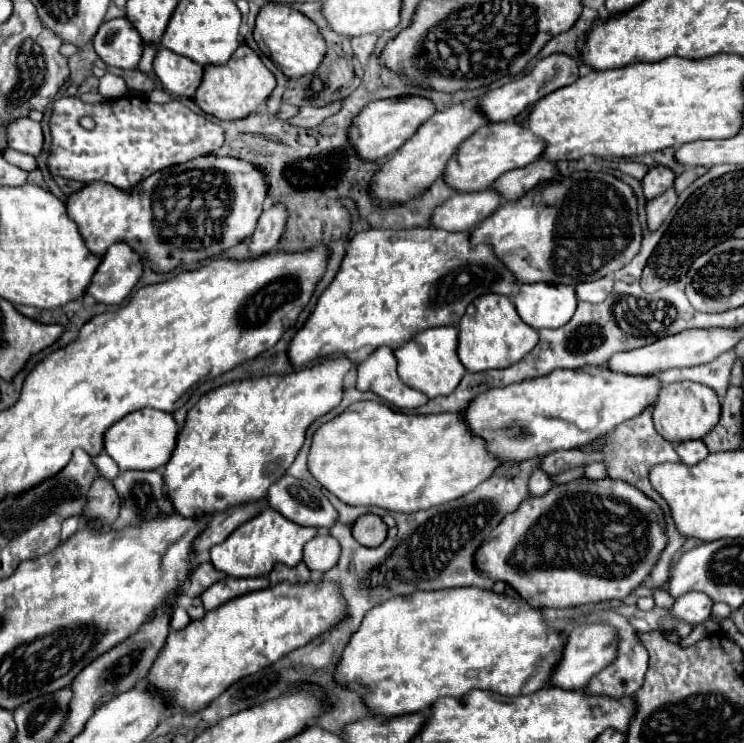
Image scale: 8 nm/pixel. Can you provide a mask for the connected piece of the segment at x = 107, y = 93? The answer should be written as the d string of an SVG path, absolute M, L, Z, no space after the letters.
M105 73L99 79L99 93L105 99L119 99L119 97L127 95L127 85L125 85L125 81L121 77L117 77L113 73Z

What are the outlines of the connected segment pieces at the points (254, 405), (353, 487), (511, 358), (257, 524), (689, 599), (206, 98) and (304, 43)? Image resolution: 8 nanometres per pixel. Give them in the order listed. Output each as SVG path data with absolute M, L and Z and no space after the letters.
M331 359L289 375L235 381L205 393L187 413L185 425L179 431L177 447L173 449L173 459L165 465L165 493L171 499L173 509L183 517L209 517L235 505L265 499L269 485L279 481L295 461L297 451L305 441L307 427L341 403L343 377L351 367L353 363L349 359Z
M377 401L353 403L341 415L317 427L307 461L309 473L339 501L347 505L381 507L401 513L415 513L463 497L471 493L479 483L489 479L497 465L497 459L487 453L483 439L473 437L465 429L461 413L405 415L391 411Z
M485 293L469 303L459 325L459 349L457 355L467 371L487 371L487 369L505 369L521 361L539 341L539 335L533 327L521 321L515 311L513 301L507 295Z
M267 507L247 523L239 525L223 543L211 549L211 563L231 577L263 577L269 575L275 563L293 567L303 561L303 545L317 535L315 527L303 527L285 519L275 509Z
M697 591L685 593L679 599L675 599L673 607L659 621L659 631L665 633L665 635L669 635L671 627L677 625L677 619L685 621L689 625L699 625L699 623L703 623L703 621L709 619L711 605L713 605L713 601L705 593L697 593Z
M239 45L227 65L209 65L203 75L203 83L195 93L195 103L217 119L243 119L257 111L257 107L275 89L275 75L263 65L259 55L247 45Z
M269 3L269 5L261 7L261 11L257 15L253 37L255 37L261 53L267 55L289 79L317 71L317 67L323 61L325 51L327 51L323 35L319 33L317 25L309 17L305 17L301 11L297 11L289 5L279 5L279 3Z

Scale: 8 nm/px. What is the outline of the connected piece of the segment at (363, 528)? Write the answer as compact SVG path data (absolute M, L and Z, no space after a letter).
M363 515L353 525L353 537L365 547L379 547L387 539L387 525L377 515Z

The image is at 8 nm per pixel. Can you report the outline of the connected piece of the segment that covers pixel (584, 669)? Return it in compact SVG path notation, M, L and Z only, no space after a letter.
M607 625L575 627L567 637L567 643L561 653L563 655L561 661L557 661L557 667L553 667L553 675L549 675L549 685L561 687L565 691L583 689L585 683L589 683L589 679L595 673L605 669L615 659L615 653L617 653L617 633L611 627Z

